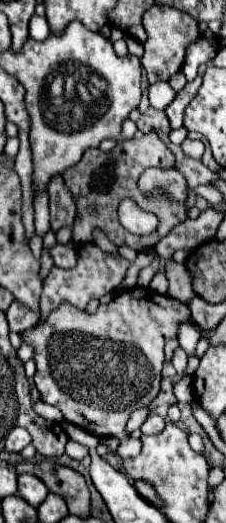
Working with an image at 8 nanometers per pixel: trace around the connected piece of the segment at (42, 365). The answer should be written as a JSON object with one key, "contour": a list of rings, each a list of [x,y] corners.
{"contour":[[[134,287],[120,293],[108,305],[100,305],[94,315],[88,315],[86,311],[64,303],[50,313],[44,325],[24,331],[22,339],[28,341],[36,351],[34,383],[44,403],[58,407],[64,413],[66,421],[82,427],[92,435],[126,437],[124,427],[132,411],[148,407],[160,391],[164,345],[168,339],[178,339],[178,329],[182,323],[196,325],[190,309],[184,303],[160,295],[150,287]]]}

